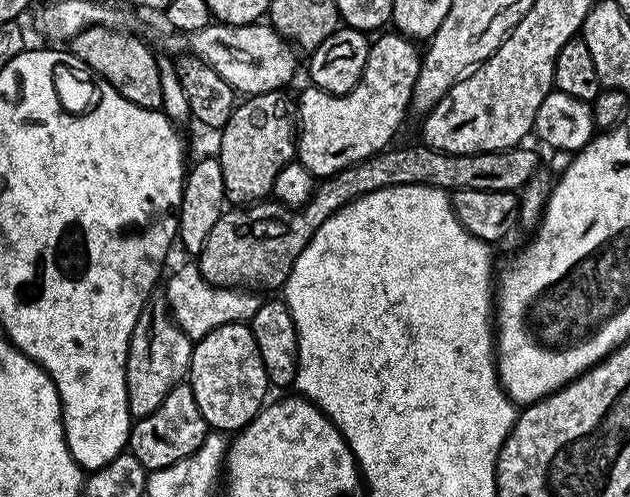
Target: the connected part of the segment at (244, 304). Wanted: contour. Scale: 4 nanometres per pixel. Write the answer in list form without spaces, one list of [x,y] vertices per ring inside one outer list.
[[[199,265],[180,266],[163,283],[162,293],[168,302],[168,312],[173,320],[193,340],[205,338],[214,328],[222,328],[231,322],[251,323],[254,312],[258,312],[262,301],[259,293],[243,288],[212,286],[204,279]]]

